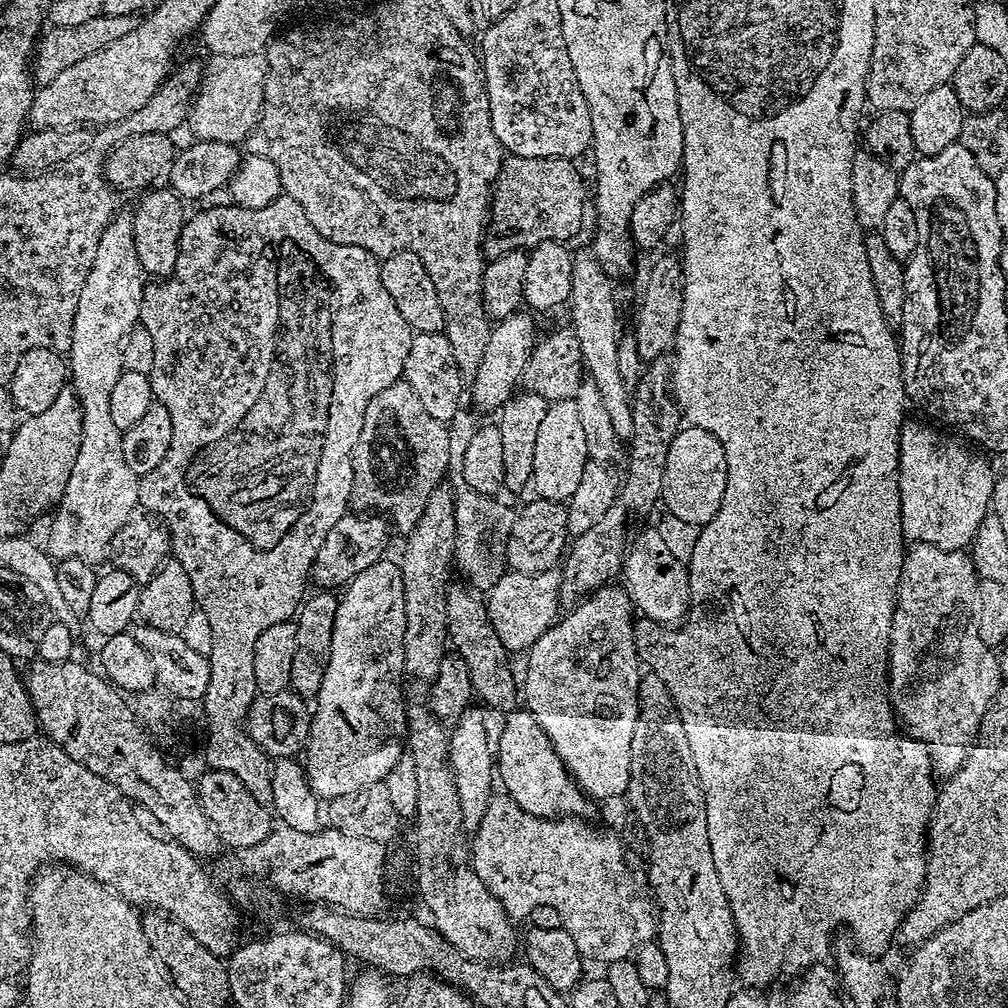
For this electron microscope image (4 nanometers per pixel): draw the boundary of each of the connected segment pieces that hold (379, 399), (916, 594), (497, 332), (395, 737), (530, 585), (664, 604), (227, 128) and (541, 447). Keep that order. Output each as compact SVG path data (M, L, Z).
M397 382L386 386L374 398L370 398L366 406L366 414L362 418L362 434L358 434L358 442L352 447L352 497L350 504L356 510L384 510L392 508L390 524L401 534L414 530L418 518L426 504L426 498L440 483L440 478L448 468L448 459L452 456L452 440L448 437L445 421L430 418L418 402L418 394L410 390L410 386Z
M913 543L905 551L904 564L900 567L900 584L896 587L896 608L892 611L892 629L888 639L888 687L886 689L889 700L892 701L892 711L903 731L913 740L927 744L928 751L932 754L932 767L941 777L947 778L956 773L962 766L962 762L968 756L968 749L972 747L976 732L980 729L982 718L986 710L992 705L992 699L996 697L996 691L1000 689L1002 677L1000 677L1000 664L996 661L993 649L982 638L978 638L978 630L974 619L974 605L976 602L976 586L978 577L975 566L972 564L971 555L967 551L947 552L941 548L934 548L929 544Z
M517 310L492 324L492 333L482 350L482 360L478 362L471 377L472 400L480 412L495 413L517 391L521 383L524 367L534 343L532 320L527 314L529 315L527 311Z
M382 558L374 566L362 570L343 589L334 618L334 638L326 678L322 678L320 692L314 701L312 729L306 749L308 785L325 801L339 795L353 795L371 784L387 781L397 771L400 755L406 752L402 741L406 736L406 708L400 705L400 688L392 681L392 667L397 666L404 646L404 583L399 563Z
M543 570L540 572L505 571L505 576L496 580L492 593L486 596L488 617L498 634L498 638L504 643L509 653L523 653L532 647L547 628L552 627L557 619L560 602L560 578L561 573L556 570Z
M655 527L644 528L636 537L629 539L622 561L622 581L628 597L632 600L632 607L641 617L648 617L654 622L665 626L675 625L683 621L684 613L688 611L688 569L685 561L670 554L668 547L662 542Z
M247 52L237 56L211 57L208 69L203 69L196 93L192 98L186 117L186 128L193 132L196 140L213 140L239 145L240 140L247 141L256 121L260 116L260 108L264 105L264 79L268 63L260 52Z
M575 399L549 403L546 418L538 426L538 442L534 445L534 470L531 487L541 500L568 502L582 479L583 468L588 463L586 434L578 419Z

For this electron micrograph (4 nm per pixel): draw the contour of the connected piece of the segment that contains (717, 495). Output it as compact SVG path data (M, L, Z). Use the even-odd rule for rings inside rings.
M681 427L670 442L662 474L660 495L666 512L695 526L706 525L720 509L725 490L726 454L722 450L722 442L701 428Z

